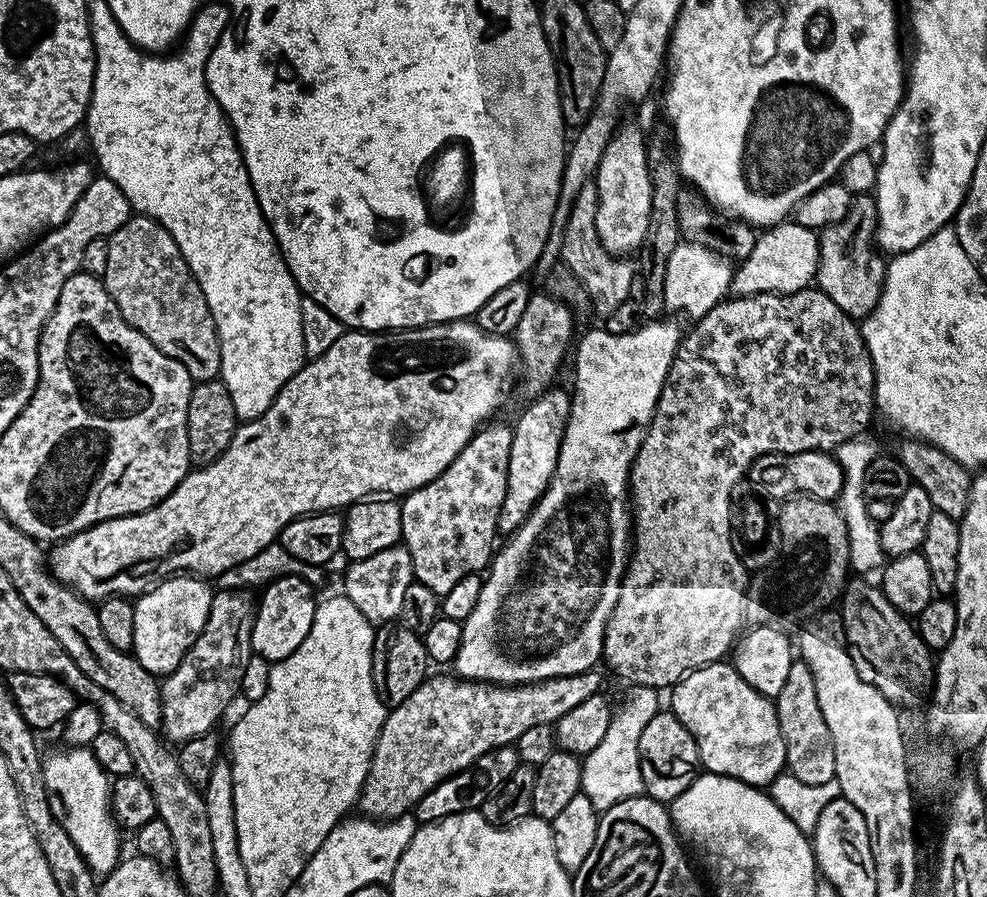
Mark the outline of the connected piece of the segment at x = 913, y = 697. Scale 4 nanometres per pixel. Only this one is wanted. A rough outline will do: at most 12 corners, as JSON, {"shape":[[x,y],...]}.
{"shape":[[852,578],[840,613],[858,676],[914,706],[933,651],[881,587]]}

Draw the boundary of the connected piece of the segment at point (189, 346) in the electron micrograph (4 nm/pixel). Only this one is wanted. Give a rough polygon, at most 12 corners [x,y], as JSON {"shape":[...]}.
{"shape":[[133,214],[104,285],[193,381],[220,374],[210,306],[178,242]]}

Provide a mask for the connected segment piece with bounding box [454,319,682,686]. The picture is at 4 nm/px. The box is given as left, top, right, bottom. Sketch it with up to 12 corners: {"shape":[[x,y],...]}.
{"shape":[[579,337],[558,466],[495,549],[454,661],[591,672],[628,475],[682,339]]}

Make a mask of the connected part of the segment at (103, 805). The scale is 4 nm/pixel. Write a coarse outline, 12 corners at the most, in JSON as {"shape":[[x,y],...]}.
{"shape":[[91,747],[44,756],[46,798],[88,869],[122,859],[108,773]]}

